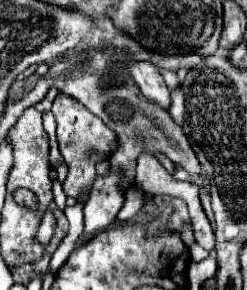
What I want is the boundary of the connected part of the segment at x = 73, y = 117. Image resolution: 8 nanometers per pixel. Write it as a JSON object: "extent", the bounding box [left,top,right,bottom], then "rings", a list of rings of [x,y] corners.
{"extent":[53,95,117,201],"rings":[[[59,95],[53,103],[53,115],[57,121],[57,139],[59,139],[59,149],[61,155],[65,157],[67,165],[69,165],[69,175],[63,183],[63,191],[67,193],[67,197],[73,197],[77,201],[83,201],[85,195],[91,191],[91,185],[97,177],[95,173],[95,163],[99,159],[99,155],[111,155],[113,149],[117,147],[117,135],[93,113],[89,113],[89,109],[85,109],[85,105],[81,105],[77,99],[69,97],[69,95]]]}

